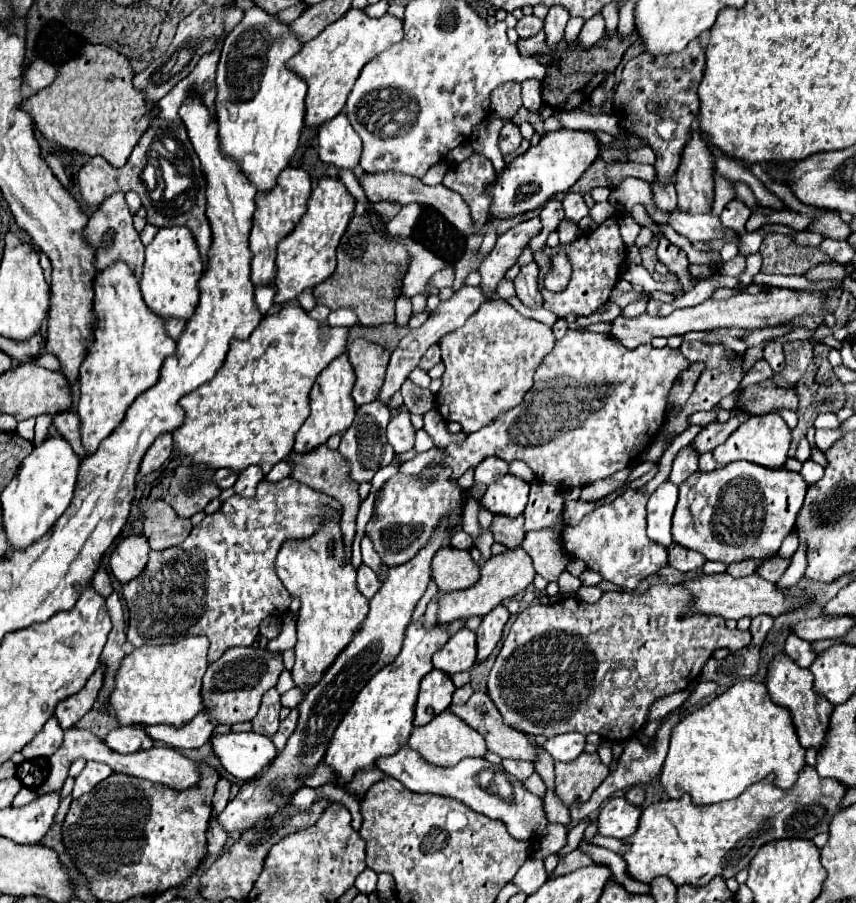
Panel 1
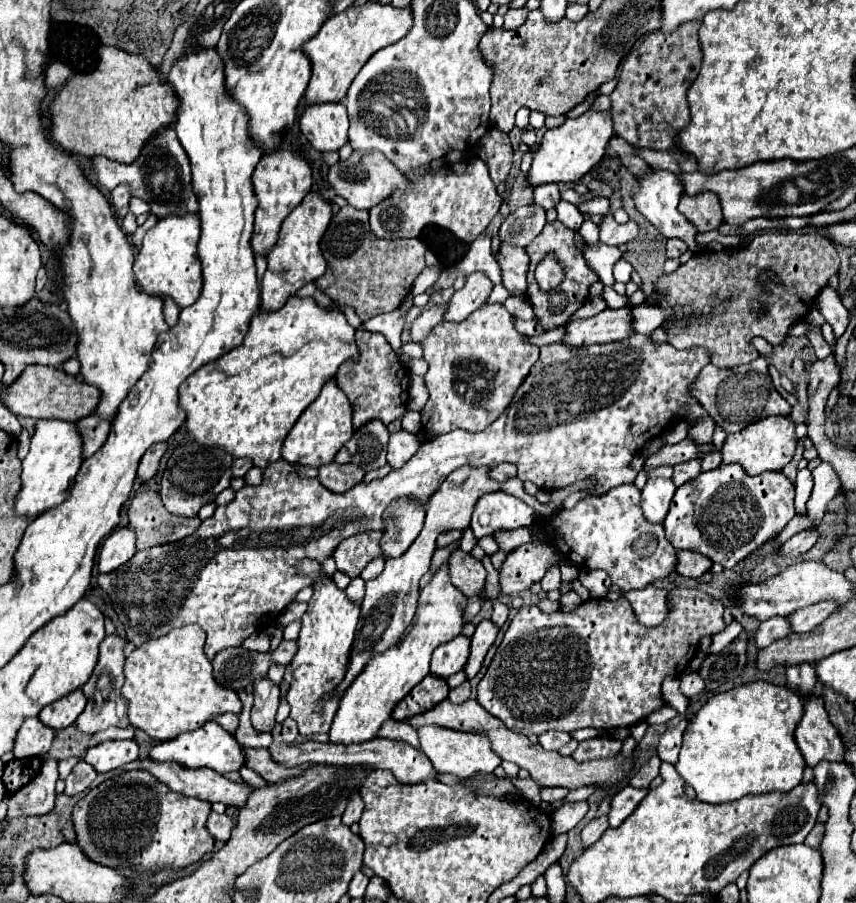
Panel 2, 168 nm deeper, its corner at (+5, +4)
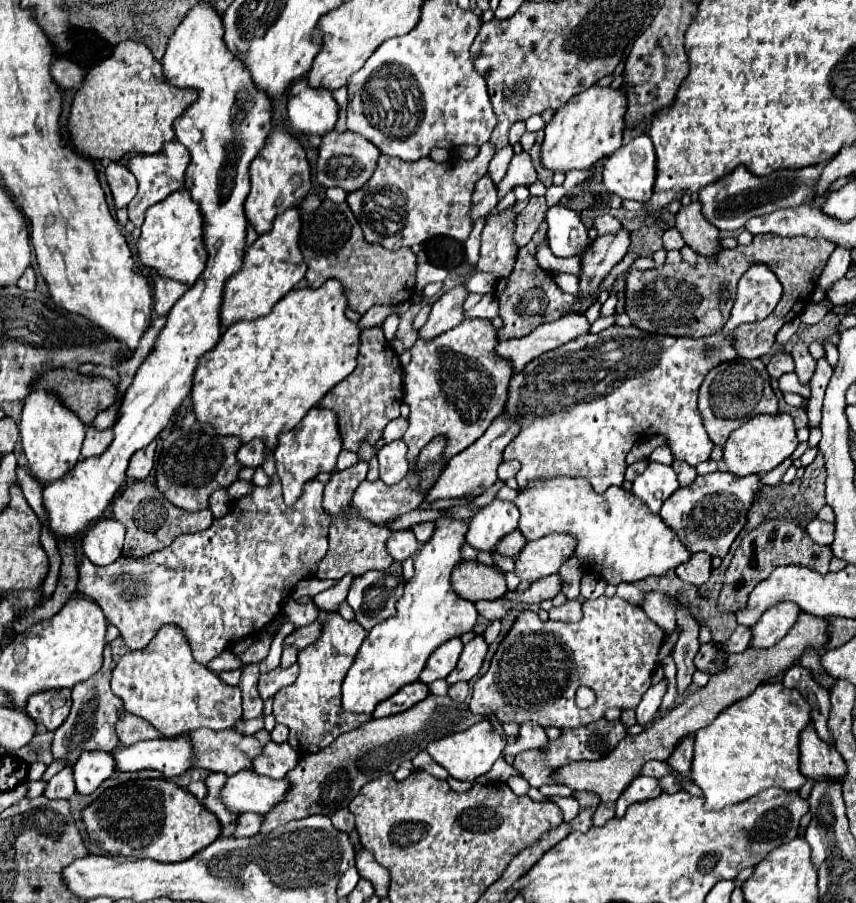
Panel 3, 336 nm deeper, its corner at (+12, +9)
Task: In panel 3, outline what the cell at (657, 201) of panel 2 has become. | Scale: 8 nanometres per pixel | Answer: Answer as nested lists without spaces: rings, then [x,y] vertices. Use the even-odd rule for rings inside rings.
[[[640,135],[632,139],[628,145],[622,145],[614,155],[604,159],[604,171],[602,171],[602,183],[608,193],[616,193],[622,199],[634,199],[634,201],[648,201],[652,195],[652,181],[656,179],[656,155],[654,145],[648,135]]]

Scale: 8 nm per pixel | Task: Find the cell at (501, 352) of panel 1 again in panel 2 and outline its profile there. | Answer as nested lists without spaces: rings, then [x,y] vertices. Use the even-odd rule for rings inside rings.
[[[485,304],[461,322],[441,322],[423,348],[429,364],[425,374],[429,400],[421,410],[421,424],[429,440],[455,428],[469,432],[487,428],[509,406],[517,386],[539,358],[539,346],[517,332],[515,316],[503,304]]]

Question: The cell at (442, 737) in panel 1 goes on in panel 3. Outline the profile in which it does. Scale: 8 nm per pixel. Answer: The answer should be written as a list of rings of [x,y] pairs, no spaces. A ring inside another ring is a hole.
[[[480,721],[474,723],[470,729],[460,731],[456,735],[448,735],[440,741],[434,741],[428,745],[428,753],[432,755],[432,759],[442,765],[454,779],[458,781],[474,781],[476,777],[484,775],[490,771],[492,763],[502,755],[502,749],[506,747],[506,737],[500,735],[492,723],[488,721]]]

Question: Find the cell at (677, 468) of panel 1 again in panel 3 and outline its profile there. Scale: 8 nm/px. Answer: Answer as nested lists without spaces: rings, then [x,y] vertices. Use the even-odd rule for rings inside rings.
[[[674,461],[672,463],[676,475],[678,475],[678,481],[680,481],[680,487],[686,487],[690,485],[694,479],[696,479],[696,469],[690,467],[690,465],[684,465],[682,461]]]

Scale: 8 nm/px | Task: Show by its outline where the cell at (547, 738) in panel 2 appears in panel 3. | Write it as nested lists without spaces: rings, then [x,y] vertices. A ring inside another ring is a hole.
[[[532,721],[528,723],[522,723],[520,725],[520,733],[516,739],[510,739],[506,749],[503,750],[502,756],[513,755],[516,756],[522,751],[528,751],[528,749],[536,749],[536,747],[542,747],[548,743],[548,737],[544,733],[544,729]]]

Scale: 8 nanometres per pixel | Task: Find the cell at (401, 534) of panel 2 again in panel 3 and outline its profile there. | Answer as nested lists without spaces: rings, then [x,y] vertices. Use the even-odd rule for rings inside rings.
[[[410,529],[394,531],[392,537],[388,539],[388,553],[396,561],[404,561],[404,559],[412,557],[416,553],[416,549],[418,549],[418,541]]]

